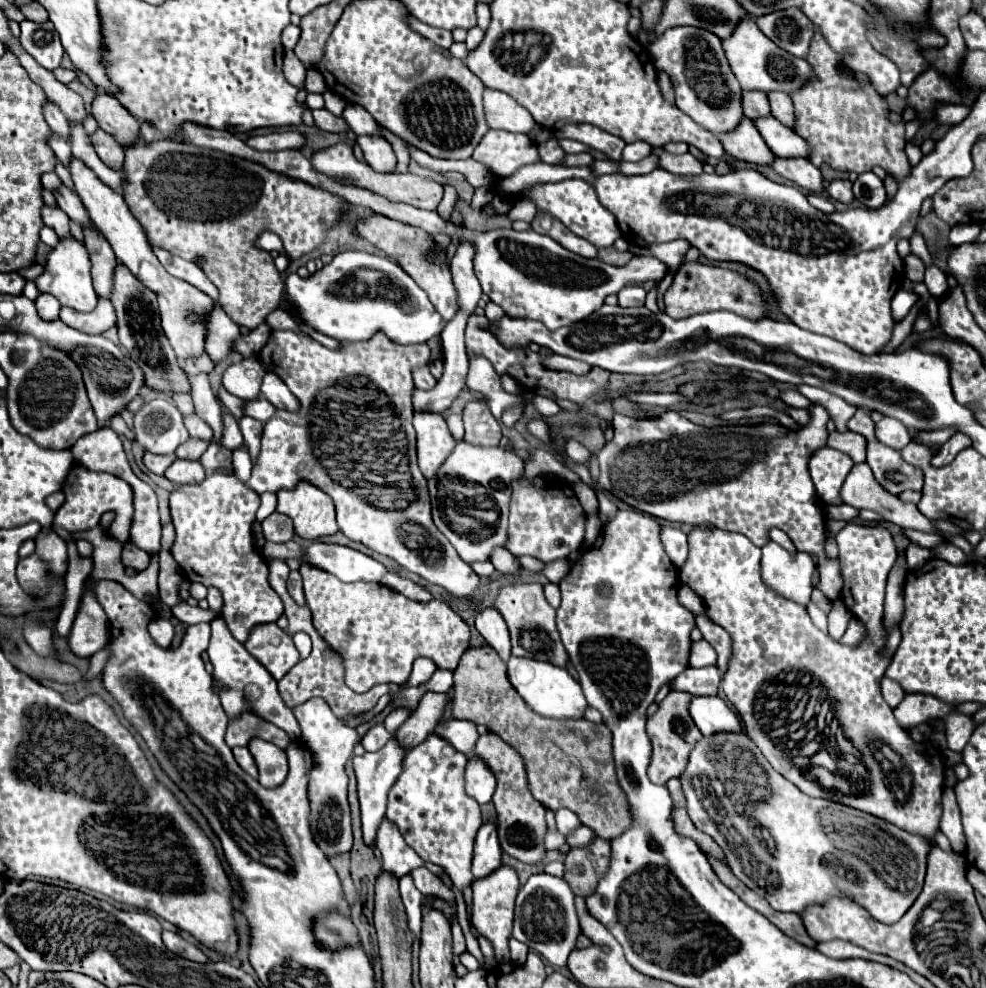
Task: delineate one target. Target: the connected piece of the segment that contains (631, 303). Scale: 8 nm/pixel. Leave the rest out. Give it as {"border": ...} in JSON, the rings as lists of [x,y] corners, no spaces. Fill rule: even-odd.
{"border":[[[627,285],[617,293],[621,307],[641,307],[645,303],[645,295],[645,289],[639,285]]]}

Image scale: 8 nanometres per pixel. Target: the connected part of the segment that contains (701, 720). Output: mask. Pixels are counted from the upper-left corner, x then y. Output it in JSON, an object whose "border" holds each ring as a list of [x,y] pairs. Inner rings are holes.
{"border":[[[691,697],[689,713],[703,735],[721,731],[741,733],[741,723],[737,715],[721,697]]]}

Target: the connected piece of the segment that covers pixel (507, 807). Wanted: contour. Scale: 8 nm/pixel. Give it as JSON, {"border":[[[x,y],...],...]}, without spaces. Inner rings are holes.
{"border":[[[485,733],[477,739],[473,755],[481,759],[497,779],[493,805],[497,809],[497,819],[499,819],[501,849],[523,863],[539,863],[545,855],[543,847],[543,835],[547,827],[545,807],[539,801],[535,801],[527,789],[527,773],[523,769],[523,759],[519,757],[519,753],[515,753],[515,749],[511,749],[511,745],[499,741],[499,737],[495,737],[493,733]]]}

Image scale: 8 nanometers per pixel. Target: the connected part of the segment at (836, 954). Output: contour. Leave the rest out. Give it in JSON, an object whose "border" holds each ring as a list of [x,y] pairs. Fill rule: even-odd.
{"border":[[[829,941],[829,943],[817,943],[815,947],[817,951],[821,951],[823,955],[831,957],[831,959],[851,959],[851,957],[861,957],[861,959],[869,959],[869,961],[879,961],[879,963],[899,963],[887,955],[879,955],[879,953],[871,953],[863,947],[857,947],[853,943],[847,943],[847,941]]]}

